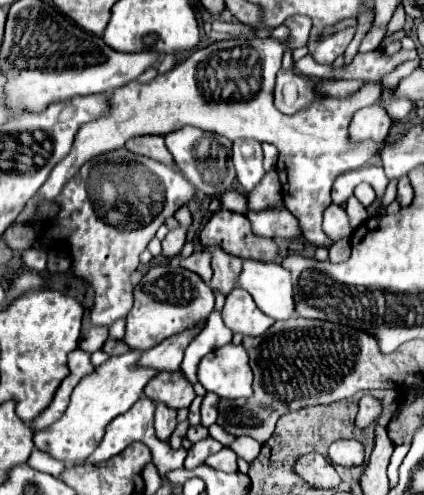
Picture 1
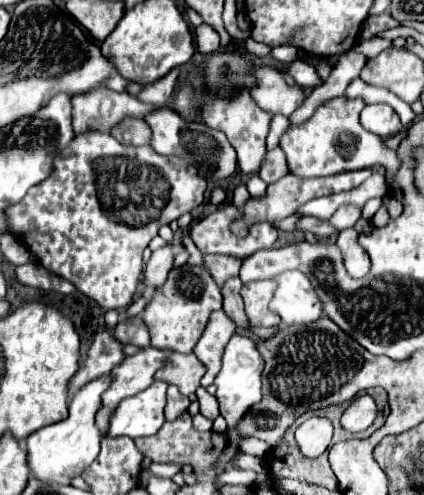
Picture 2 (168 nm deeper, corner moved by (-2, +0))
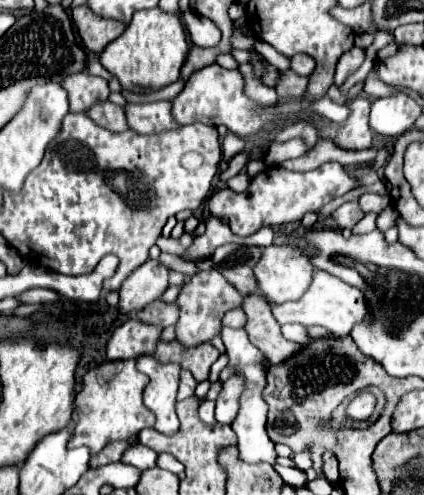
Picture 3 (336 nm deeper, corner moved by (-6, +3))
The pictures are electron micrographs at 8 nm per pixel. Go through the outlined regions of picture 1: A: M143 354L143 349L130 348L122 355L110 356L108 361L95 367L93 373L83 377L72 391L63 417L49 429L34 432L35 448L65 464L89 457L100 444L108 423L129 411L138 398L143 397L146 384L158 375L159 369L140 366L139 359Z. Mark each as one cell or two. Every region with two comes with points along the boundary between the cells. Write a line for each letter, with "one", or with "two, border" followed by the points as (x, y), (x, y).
A: one

